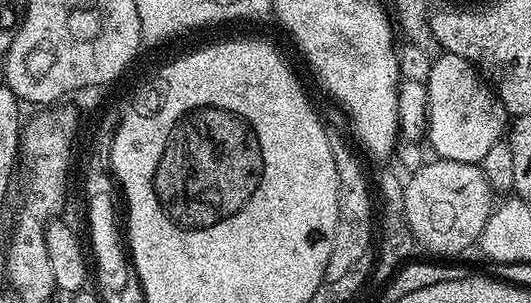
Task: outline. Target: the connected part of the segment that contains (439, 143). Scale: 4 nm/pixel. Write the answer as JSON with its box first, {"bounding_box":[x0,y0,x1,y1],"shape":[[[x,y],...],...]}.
{"bounding_box":[426,52,510,164],"shape":[[[441,52],[430,67],[427,82],[428,89],[428,129],[426,141],[432,144],[432,149],[441,161],[457,161],[458,163],[477,164],[505,136],[510,125],[510,115],[506,107],[496,96],[495,89],[482,76],[475,65],[453,53]]]}

